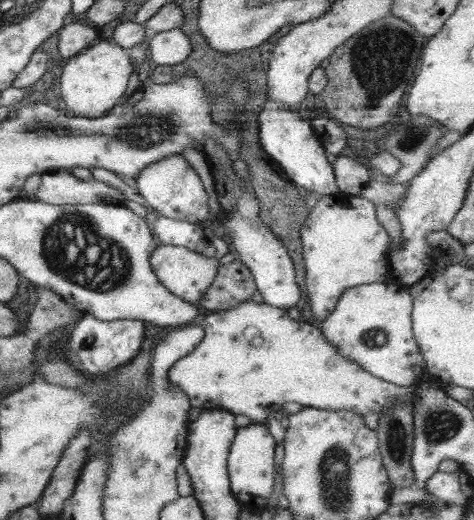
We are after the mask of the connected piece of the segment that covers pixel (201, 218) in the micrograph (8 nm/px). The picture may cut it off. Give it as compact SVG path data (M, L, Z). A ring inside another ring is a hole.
M183 155L165 157L146 166L145 169L141 169L133 185L149 206L155 210L155 216L195 224L208 223L209 196L205 192L199 175Z

